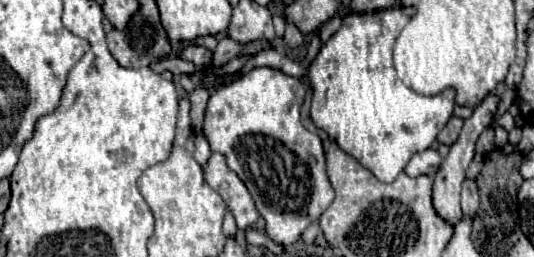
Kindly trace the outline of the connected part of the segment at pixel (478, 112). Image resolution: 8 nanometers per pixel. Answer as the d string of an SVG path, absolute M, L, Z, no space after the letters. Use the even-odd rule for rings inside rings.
M488 94L488 98L484 98L484 102L474 110L474 114L472 114L468 120L464 120L464 128L462 128L460 138L456 140L456 144L450 146L450 154L448 154L446 160L442 162L440 170L436 172L432 202L434 202L436 212L438 212L444 220L448 220L450 224L456 224L456 218L462 216L462 210L460 210L460 188L462 188L462 180L466 178L468 164L472 162L476 140L478 140L478 136L482 134L482 130L486 128L486 120L492 120L492 116L494 116L494 112L496 112L496 106L498 106L498 98L496 98L494 94Z

